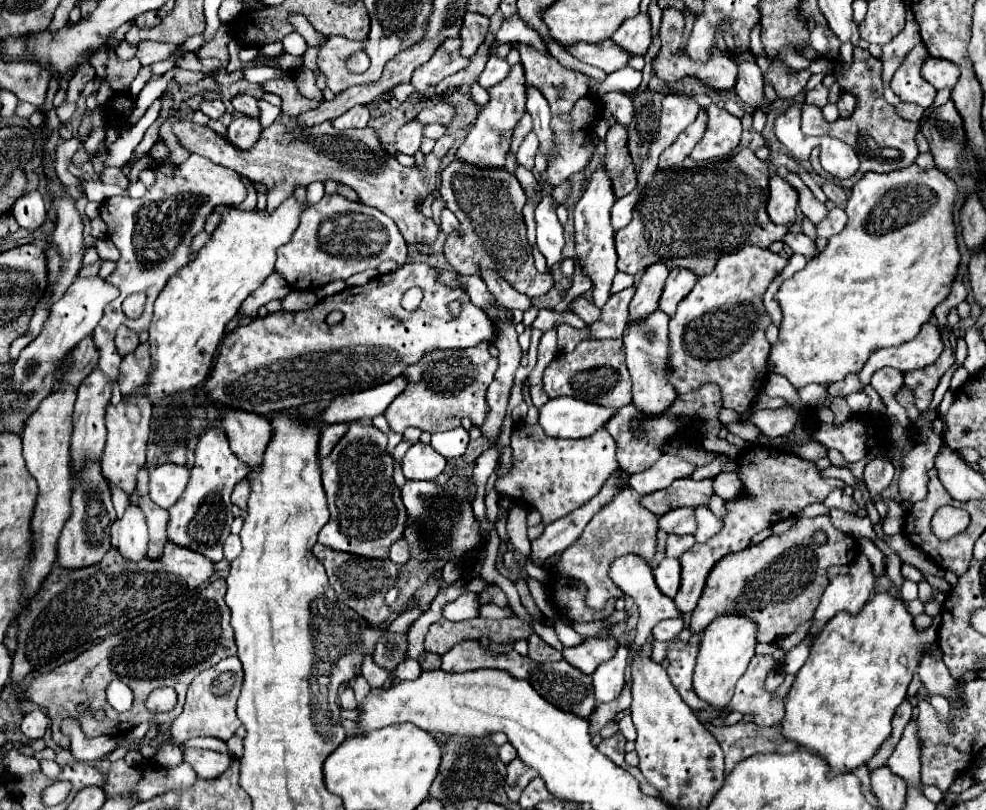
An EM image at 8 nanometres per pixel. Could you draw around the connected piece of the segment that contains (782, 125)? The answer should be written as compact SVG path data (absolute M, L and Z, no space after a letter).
M793 102L788 109L778 117L774 124L774 132L786 151L800 159L808 161L810 151L820 145L820 137L806 137L801 130L801 109L803 103Z

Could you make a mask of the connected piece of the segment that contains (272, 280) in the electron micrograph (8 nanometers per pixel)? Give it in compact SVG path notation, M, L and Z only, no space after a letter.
M272 273L272 275L242 303L238 317L234 317L226 325L226 335L230 334L238 326L238 322L244 318L244 315L254 317L256 311L258 311L258 307L262 307L264 303L268 303L268 301L272 301L272 299L282 299L288 291L290 291L290 287L288 287L288 283L284 281L284 277L278 275L278 273Z

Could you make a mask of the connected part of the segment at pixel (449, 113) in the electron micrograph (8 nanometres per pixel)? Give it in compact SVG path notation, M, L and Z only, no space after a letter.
M438 103L430 109L424 109L418 113L418 119L422 123L440 123L440 125L450 125L454 119L456 109L450 103Z

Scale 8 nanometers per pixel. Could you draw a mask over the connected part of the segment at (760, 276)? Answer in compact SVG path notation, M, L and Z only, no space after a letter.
M746 245L736 253L720 257L710 275L700 277L670 319L670 381L676 391L690 393L702 383L716 383L722 391L722 405L744 413L756 401L766 377L770 343L766 329L772 323L762 297L786 259L770 249Z

